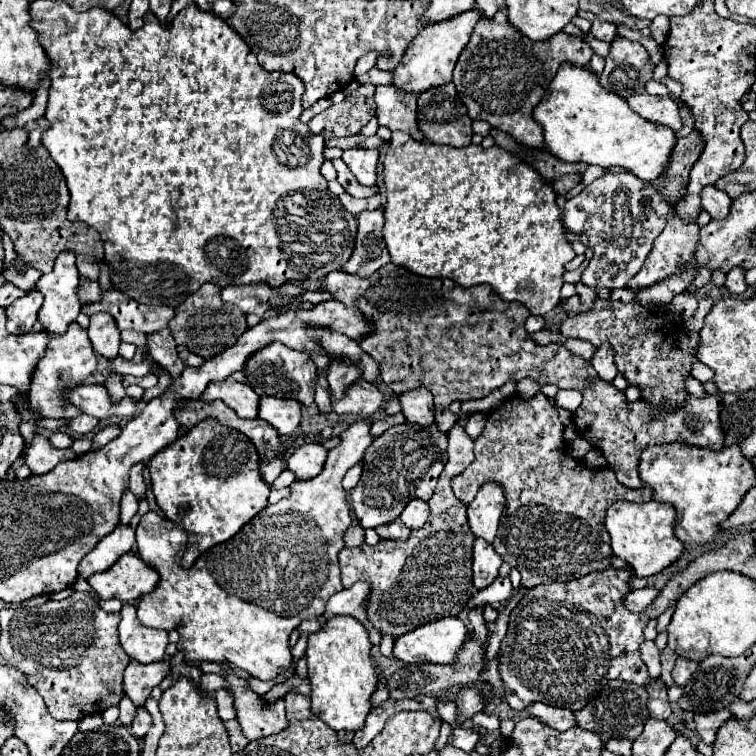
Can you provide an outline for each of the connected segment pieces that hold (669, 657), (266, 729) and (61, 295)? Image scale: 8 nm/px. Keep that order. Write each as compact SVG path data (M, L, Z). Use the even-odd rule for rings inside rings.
M668 647L662 651L662 679L664 679L664 683L666 683L666 687L672 687L674 683L672 683L672 675L670 675L670 671L672 671L672 667L674 667L674 663L676 663L676 653L674 651L670 651Z
M226 669L222 677L228 683L226 689L234 699L236 721L250 741L278 733L288 725L284 715L284 699L262 703L262 695L254 693L248 683L240 679L232 669Z
M62 251L54 261L54 269L48 275L42 275L36 283L36 289L44 295L38 321L46 331L64 333L80 313L82 305L76 297L80 275L74 261L76 257L72 251Z

